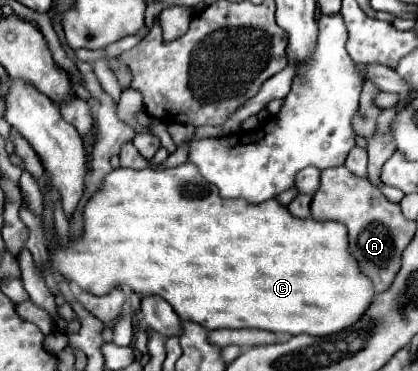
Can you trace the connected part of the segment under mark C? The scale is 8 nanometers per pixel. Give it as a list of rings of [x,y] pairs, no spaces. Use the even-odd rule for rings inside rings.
[[[185,162],[175,168],[143,168],[143,170],[131,170],[131,168],[117,168],[111,170],[105,178],[101,188],[89,198],[89,202],[83,208],[83,234],[79,238],[71,238],[65,248],[55,248],[49,254],[51,270],[59,272],[67,280],[75,282],[81,290],[91,292],[95,296],[105,296],[115,288],[127,286],[137,296],[161,296],[167,300],[173,310],[179,314],[181,320],[191,320],[195,324],[205,326],[205,330],[219,330],[219,328],[261,328],[269,332],[285,332],[285,334],[309,334],[309,336],[321,336],[321,334],[335,334],[337,330],[345,330],[345,326],[351,326],[361,318],[365,312],[365,306],[373,302],[375,290],[369,278],[357,270],[357,260],[349,252],[347,244],[347,230],[339,222],[313,222],[313,218],[299,220],[289,214],[289,210],[279,200],[267,200],[261,204],[247,204],[245,200],[229,200],[221,198],[217,186],[207,182],[199,172],[197,166],[191,162]]]

